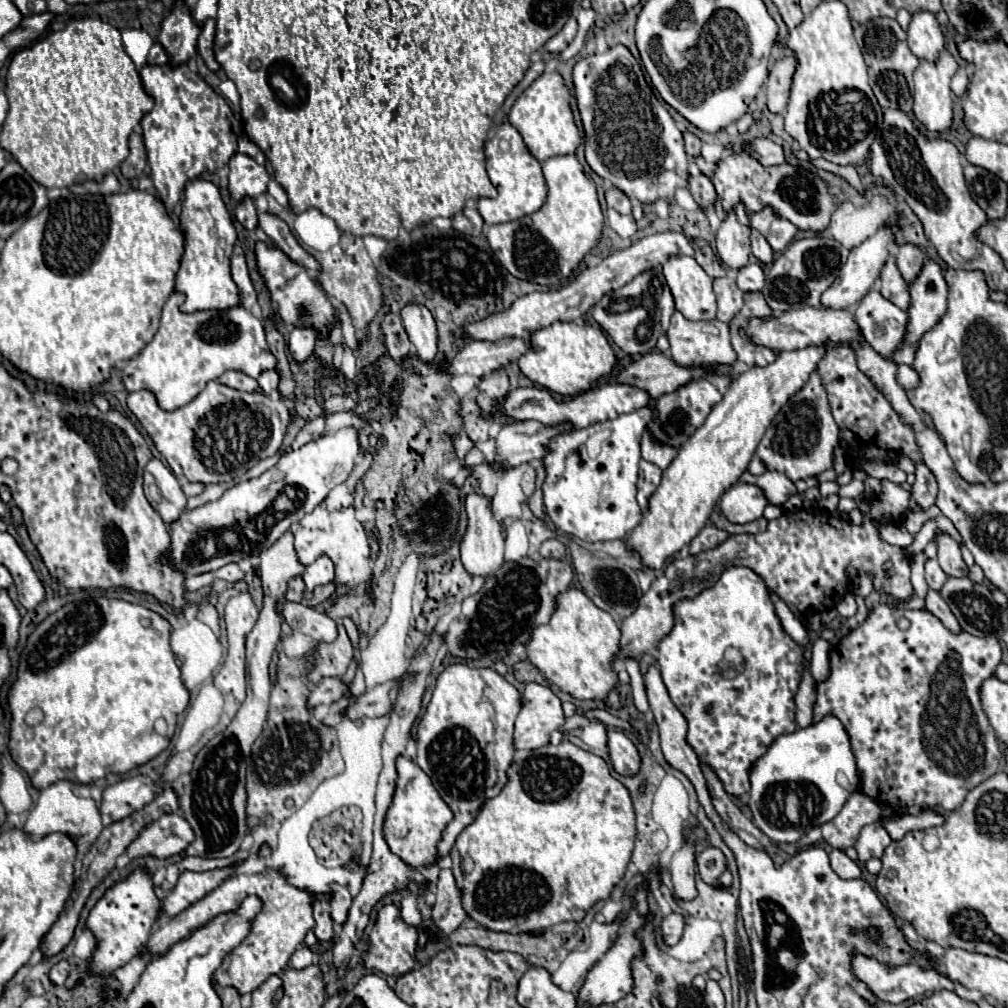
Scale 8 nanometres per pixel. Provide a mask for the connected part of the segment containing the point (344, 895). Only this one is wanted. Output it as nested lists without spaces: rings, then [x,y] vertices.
[[[332,885],[332,899],[330,899],[330,917],[344,925],[346,917],[348,917],[348,909],[350,909],[350,903],[352,903],[352,895],[346,887],[342,885]]]

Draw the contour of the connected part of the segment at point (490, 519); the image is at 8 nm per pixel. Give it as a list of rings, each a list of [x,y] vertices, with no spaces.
[[[476,493],[466,497],[466,513],[468,513],[468,531],[466,531],[466,535],[462,539],[462,547],[460,547],[464,569],[472,577],[490,577],[504,563],[502,525],[494,519],[492,509],[490,509],[490,501],[486,497],[476,495]]]

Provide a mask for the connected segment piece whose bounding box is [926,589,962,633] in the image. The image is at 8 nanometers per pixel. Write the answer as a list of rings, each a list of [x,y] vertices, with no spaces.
[[[928,591],[928,597],[926,597],[926,609],[936,615],[942,625],[946,625],[946,629],[950,629],[952,633],[962,633],[962,627],[958,625],[958,619],[954,617],[954,613],[950,613],[950,607],[946,605],[946,601],[942,601],[942,597],[936,593],[936,591]]]

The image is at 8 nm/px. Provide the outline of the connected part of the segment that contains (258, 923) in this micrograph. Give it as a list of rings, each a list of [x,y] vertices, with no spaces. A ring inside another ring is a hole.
[[[266,869],[264,873],[258,873],[258,875],[236,875],[236,877],[226,879],[220,887],[216,887],[204,899],[200,899],[198,903],[188,907],[174,921],[160,925],[148,941],[148,949],[156,955],[166,953],[172,943],[188,937],[196,927],[208,923],[214,915],[238,909],[240,901],[246,895],[258,895],[264,901],[264,907],[262,907],[260,915],[254,919],[248,939],[242,945],[238,945],[232,953],[226,955],[224,963],[214,973],[214,981],[216,981],[216,985],[236,987],[240,995],[254,991],[270,975],[280,975],[286,969],[292,953],[302,945],[306,933],[314,927],[312,903],[322,901],[322,899],[330,899],[330,895],[320,895],[320,893],[292,887],[292,885],[288,885],[282,871],[278,871],[278,869]]]

